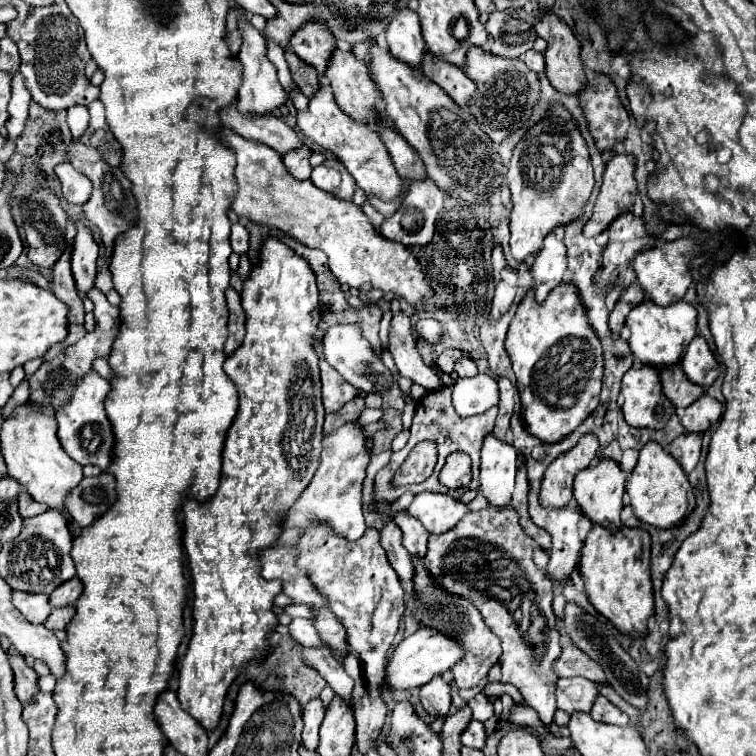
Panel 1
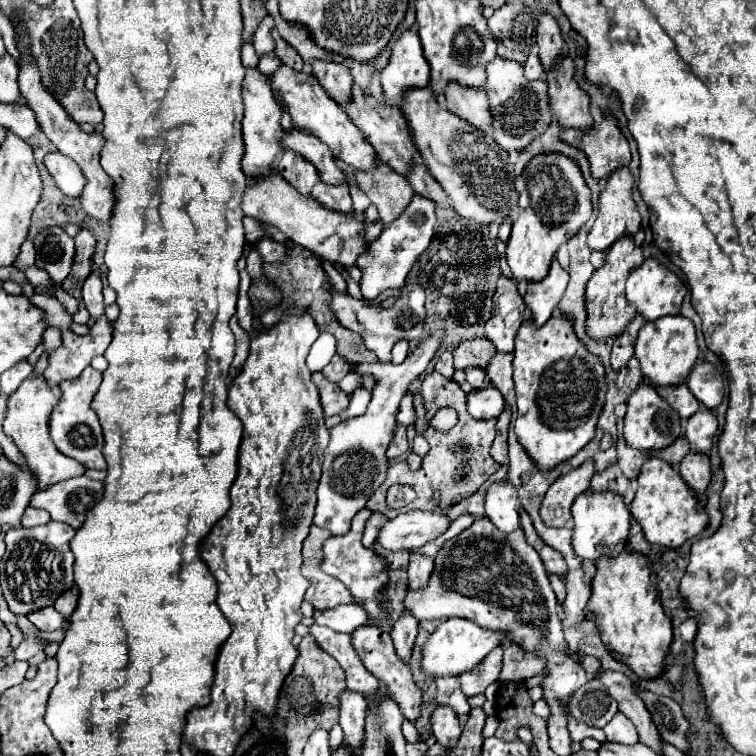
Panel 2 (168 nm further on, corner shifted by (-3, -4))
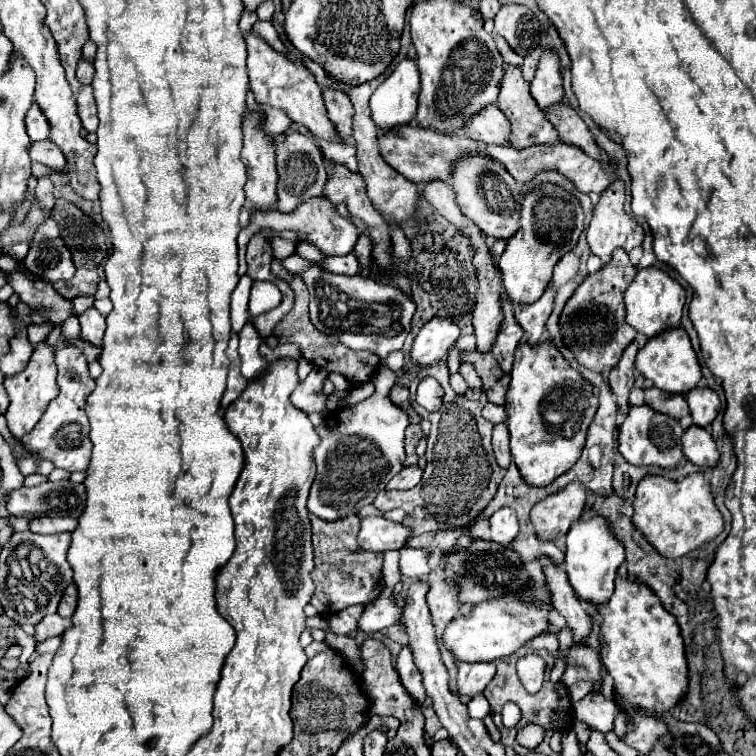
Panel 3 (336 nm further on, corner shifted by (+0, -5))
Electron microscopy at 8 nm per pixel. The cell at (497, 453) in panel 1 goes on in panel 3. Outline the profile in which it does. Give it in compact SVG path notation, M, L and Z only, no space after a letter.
M500 508L490 516L490 528L492 528L492 540L498 544L510 544L518 534L518 520L514 516L512 508Z

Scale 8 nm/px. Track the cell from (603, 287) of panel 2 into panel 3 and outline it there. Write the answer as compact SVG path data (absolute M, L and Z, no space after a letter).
M620 248L614 250L612 260L602 266L598 272L588 274L578 290L570 296L560 316L560 328L564 344L576 354L578 362L590 370L602 372L618 364L626 344L634 340L636 332L626 324L624 316L624 290L636 276L636 266L630 262L628 254Z

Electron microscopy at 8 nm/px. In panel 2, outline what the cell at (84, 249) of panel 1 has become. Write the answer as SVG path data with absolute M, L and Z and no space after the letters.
M93 271L85 285L83 285L83 305L89 311L89 315L93 319L103 317L105 313L105 303L103 303L103 295L101 295L101 279L99 279L99 271Z

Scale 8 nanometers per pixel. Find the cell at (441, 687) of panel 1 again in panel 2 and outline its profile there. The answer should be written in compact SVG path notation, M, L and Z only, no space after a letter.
M437 705L433 717L431 717L431 725L433 725L433 735L437 739L437 743L445 749L453 749L461 737L461 723L457 719L457 715L453 711L449 711L449 707L441 707Z

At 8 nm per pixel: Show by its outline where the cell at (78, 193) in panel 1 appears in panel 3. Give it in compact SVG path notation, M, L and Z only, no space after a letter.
M40 140L40 142L32 142L30 146L30 158L48 166L54 172L66 174L66 158L62 154L62 150L50 142L50 140Z

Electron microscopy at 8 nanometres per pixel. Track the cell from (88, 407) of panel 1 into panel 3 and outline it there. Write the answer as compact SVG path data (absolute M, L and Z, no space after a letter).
M62 348L56 352L56 366L58 366L58 386L60 394L48 404L46 412L42 414L40 422L34 426L30 434L22 438L24 448L40 454L46 460L52 460L54 466L64 468L68 472L76 470L88 470L90 464L90 424L84 412L84 404L92 388L96 386L96 380L88 372L88 362L84 360L82 352L78 348Z

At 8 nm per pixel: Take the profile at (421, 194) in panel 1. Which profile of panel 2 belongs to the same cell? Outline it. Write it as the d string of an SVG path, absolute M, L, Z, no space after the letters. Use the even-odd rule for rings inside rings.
M421 195L413 197L413 203L403 211L399 219L395 219L389 227L383 229L377 241L367 245L367 251L357 257L357 269L361 271L361 293L367 299L375 299L387 289L399 289L405 283L405 277L417 257L429 247L435 231L435 203ZM375 263L375 267L373 267Z

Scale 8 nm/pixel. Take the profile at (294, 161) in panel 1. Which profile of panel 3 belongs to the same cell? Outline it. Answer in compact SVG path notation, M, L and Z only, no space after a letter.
M286 134L284 142L276 148L276 170L278 170L278 208L280 212L292 212L296 206L306 202L308 198L322 196L324 184L328 178L326 166L322 162L322 152L316 146L316 140L306 134Z

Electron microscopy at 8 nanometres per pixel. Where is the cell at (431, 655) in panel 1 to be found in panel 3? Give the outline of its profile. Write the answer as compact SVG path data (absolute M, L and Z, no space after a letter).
M536 578L526 592L526 598L504 596L498 600L480 602L468 616L454 618L442 636L444 646L458 662L492 662L502 656L508 656L522 648L530 638L542 634L548 628L548 608L550 592L542 578Z

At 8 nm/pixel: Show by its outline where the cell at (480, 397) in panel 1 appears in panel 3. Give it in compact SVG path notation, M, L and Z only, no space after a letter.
M488 402L488 404L482 408L482 416L484 416L486 420L498 424L498 422L504 422L504 420L506 420L506 410L504 410L504 406L498 406L498 404Z

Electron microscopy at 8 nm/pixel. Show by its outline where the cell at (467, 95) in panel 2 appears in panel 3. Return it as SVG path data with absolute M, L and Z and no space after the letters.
M488 104L482 112L470 116L470 124L466 124L464 132L468 138L484 144L502 144L510 134L510 122L494 104Z

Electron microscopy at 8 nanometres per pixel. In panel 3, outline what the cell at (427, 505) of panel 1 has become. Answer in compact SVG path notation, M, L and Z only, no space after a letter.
M366 518L360 522L358 544L370 552L400 550L408 544L412 532L404 524L390 522L386 518Z

